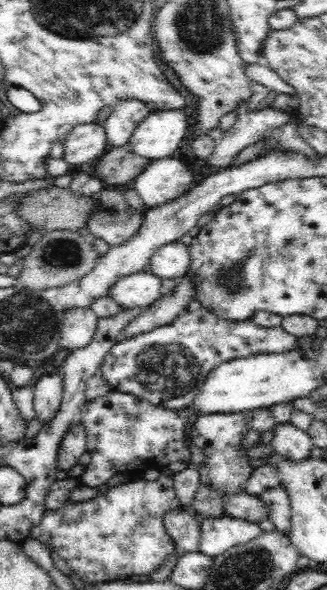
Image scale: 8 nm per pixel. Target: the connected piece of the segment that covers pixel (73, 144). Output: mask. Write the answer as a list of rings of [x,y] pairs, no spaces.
[[[98,122],[80,124],[63,138],[63,155],[61,159],[73,171],[86,168],[106,152],[105,131]]]

